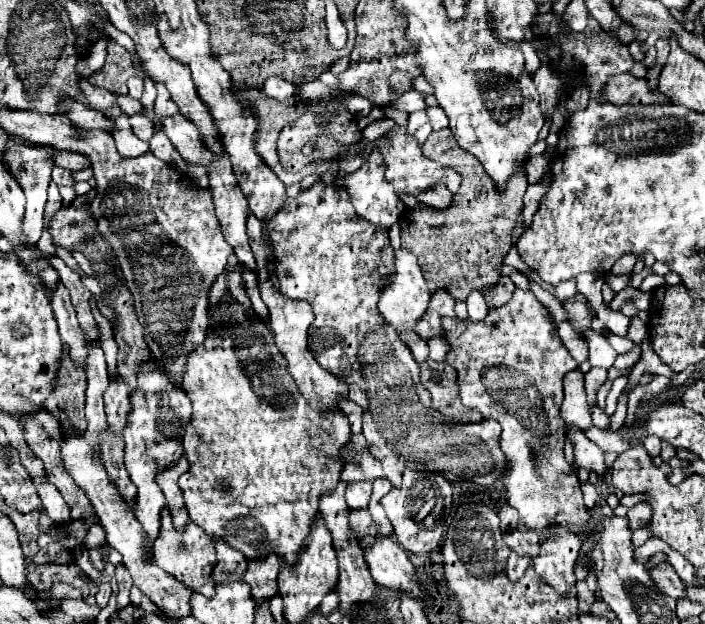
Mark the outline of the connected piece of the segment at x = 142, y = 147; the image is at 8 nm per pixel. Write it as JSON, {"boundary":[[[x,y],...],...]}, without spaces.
{"boundary":[[[117,122],[115,128],[111,130],[115,142],[117,142],[117,150],[121,156],[139,156],[145,154],[149,150],[147,142],[141,142],[133,132],[129,122]]]}

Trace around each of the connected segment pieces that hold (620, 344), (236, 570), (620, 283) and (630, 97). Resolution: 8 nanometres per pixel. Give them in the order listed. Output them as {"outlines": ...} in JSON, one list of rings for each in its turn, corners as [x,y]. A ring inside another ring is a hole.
{"outlines":[[[[607,332],[605,334],[605,338],[609,340],[609,344],[615,348],[615,352],[619,352],[619,354],[623,354],[623,352],[627,352],[631,346],[635,346],[629,338],[621,338],[621,336],[617,336],[617,334],[611,334],[611,332]]],[[[223,540],[215,542],[217,550],[217,564],[213,568],[213,582],[229,582],[229,580],[239,580],[247,568],[247,560],[241,556],[241,552],[235,552],[229,544],[223,544]]],[[[607,274],[607,280],[605,280],[611,288],[613,288],[613,292],[619,292],[619,290],[623,290],[623,288],[627,288],[629,284],[631,284],[631,278],[629,276],[615,276],[615,274]]],[[[631,74],[613,76],[605,84],[605,94],[613,104],[653,104],[659,102],[659,90],[649,88],[647,78],[635,78]]]]}

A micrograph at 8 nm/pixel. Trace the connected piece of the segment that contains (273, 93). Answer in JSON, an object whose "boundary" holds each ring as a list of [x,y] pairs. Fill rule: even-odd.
{"boundary":[[[273,76],[273,78],[265,80],[263,92],[265,92],[265,96],[269,96],[273,100],[283,102],[283,100],[287,100],[287,98],[291,98],[295,94],[295,86],[291,82],[279,78],[279,76]]]}

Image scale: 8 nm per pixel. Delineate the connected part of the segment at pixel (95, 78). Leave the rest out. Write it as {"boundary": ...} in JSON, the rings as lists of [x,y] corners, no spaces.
{"boundary":[[[111,42],[107,48],[107,60],[103,64],[103,68],[95,74],[89,76],[89,82],[95,86],[101,86],[105,90],[117,90],[117,92],[125,92],[127,86],[125,82],[133,76],[133,66],[131,66],[131,54],[121,48],[119,44]]]}

